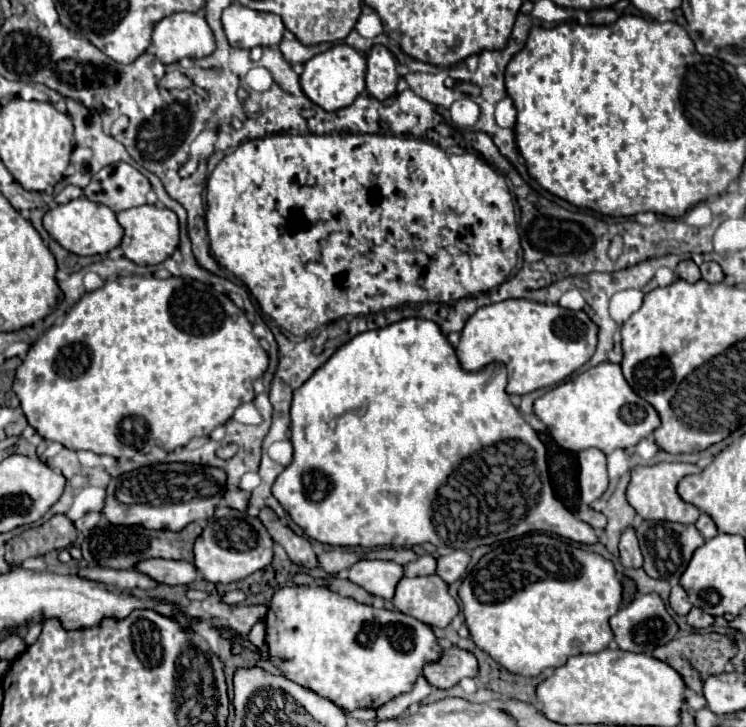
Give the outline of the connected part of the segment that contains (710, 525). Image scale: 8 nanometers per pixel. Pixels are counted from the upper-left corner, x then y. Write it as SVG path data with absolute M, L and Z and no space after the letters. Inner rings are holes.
M700 514L700 518L696 520L696 528L700 530L700 534L706 538L706 540L710 540L710 538L714 538L716 534L718 534L718 528L716 528L716 524L714 524L714 520L708 516L708 514Z

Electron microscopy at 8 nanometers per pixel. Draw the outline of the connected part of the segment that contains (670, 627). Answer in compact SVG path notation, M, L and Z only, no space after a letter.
M654 592L642 594L636 600L632 600L628 606L620 608L618 614L614 614L610 618L610 626L612 626L612 632L614 632L614 640L622 650L640 652L640 654L652 654L654 648L674 640L674 636L678 632L678 624L668 614L662 598Z

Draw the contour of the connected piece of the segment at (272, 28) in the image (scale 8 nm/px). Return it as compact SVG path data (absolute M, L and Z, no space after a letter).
M232 2L224 10L222 26L230 46L246 50L256 46L278 46L286 30L280 16L250 10L238 2Z

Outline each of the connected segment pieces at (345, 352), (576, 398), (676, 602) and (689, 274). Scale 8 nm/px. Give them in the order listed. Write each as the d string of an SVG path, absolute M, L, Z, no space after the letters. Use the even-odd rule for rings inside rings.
M406 318L396 324L390 324L382 330L368 330L354 336L350 342L342 344L328 362L324 362L310 378L294 392L292 400L292 444L294 444L294 460L284 468L284 472L276 478L272 486L272 494L290 514L290 518L306 532L306 536L330 544L330 546L362 546L362 548L412 548L416 544L430 542L436 548L458 548L458 550L474 550L482 544L494 544L500 540L510 540L522 536L532 530L542 530L550 534L558 534L562 538L594 544L598 536L594 528L574 516L554 494L548 464L546 464L546 446L538 438L538 432L522 418L520 410L510 402L506 392L506 366L492 362L478 372L466 372L456 356L454 346L442 334L440 326L424 320L424 318Z
M602 362L548 390L534 402L534 414L548 426L552 438L572 452L598 448L610 454L618 448L632 448L660 426L660 416L654 406L630 388L620 364L614 362Z
M674 586L674 588L672 588L672 592L670 592L670 606L672 606L672 610L674 610L676 614L680 614L680 616L686 616L686 614L690 612L692 604L690 604L688 594L686 594L686 590L684 590L682 586Z
M682 260L676 266L676 276L686 280L686 282L698 282L700 280L700 270L698 270L698 266L692 260Z

